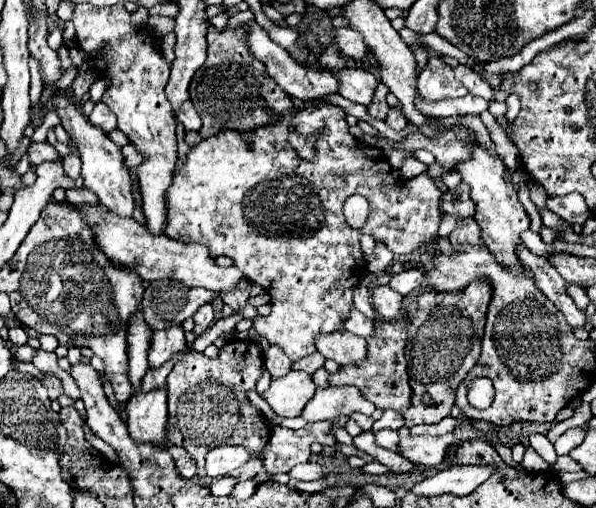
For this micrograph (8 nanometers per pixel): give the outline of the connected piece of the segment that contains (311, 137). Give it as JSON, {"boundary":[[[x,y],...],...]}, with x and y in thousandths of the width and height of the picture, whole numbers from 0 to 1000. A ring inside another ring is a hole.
{"boundary":[[[488,252],[482,280],[485,280],[488,291],[498,299],[502,311],[508,311],[508,315],[518,319],[518,315],[525,315],[525,307],[532,303],[532,299],[529,299],[529,280],[532,280],[535,268],[539,268],[535,256],[522,260],[522,264],[505,264],[502,256]]]}

